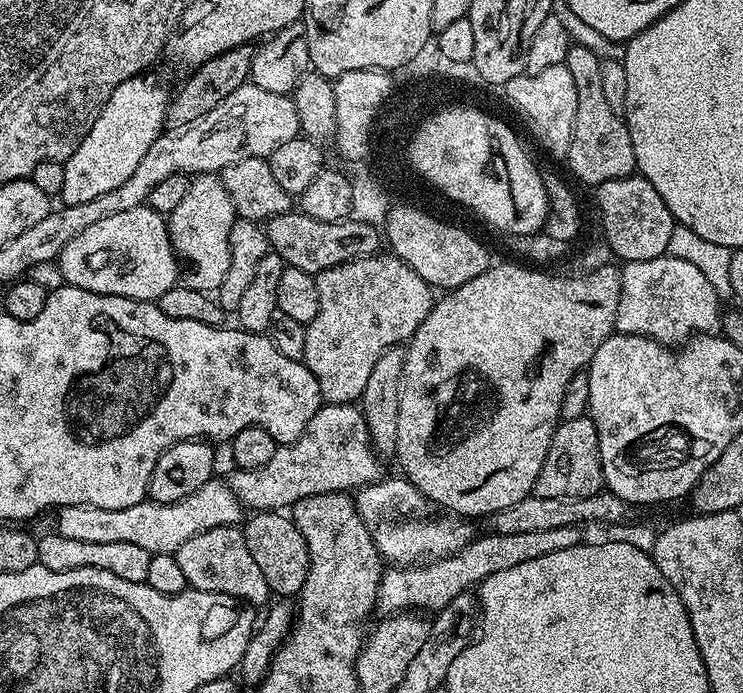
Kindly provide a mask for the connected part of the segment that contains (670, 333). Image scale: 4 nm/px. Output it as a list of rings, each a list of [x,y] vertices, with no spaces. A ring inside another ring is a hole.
[[[672,255],[629,260],[620,268],[620,301],[616,332],[648,336],[659,344],[680,346],[697,334],[712,334],[720,327],[722,300],[702,270]]]

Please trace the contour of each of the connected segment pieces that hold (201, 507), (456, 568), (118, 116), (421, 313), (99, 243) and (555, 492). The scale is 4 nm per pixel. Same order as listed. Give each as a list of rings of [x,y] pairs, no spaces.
[[[213,478],[202,486],[202,490],[194,490],[190,498],[169,504],[159,504],[147,498],[140,504],[126,506],[126,510],[102,510],[102,506],[71,504],[55,513],[54,531],[78,542],[130,542],[133,546],[142,546],[147,552],[174,554],[182,542],[194,538],[194,534],[202,534],[202,530],[239,525],[242,520],[240,512],[242,505],[236,489],[231,483],[224,481],[223,484],[219,478]]]
[[[558,526],[554,530],[533,530],[527,534],[502,534],[501,532],[488,532],[484,536],[477,535],[460,552],[452,556],[441,556],[431,562],[421,562],[411,566],[392,566],[381,575],[378,594],[376,595],[376,608],[384,614],[395,614],[409,610],[419,610],[424,614],[441,612],[458,594],[469,591],[473,586],[479,585],[490,574],[498,574],[498,570],[510,570],[522,562],[530,562],[533,558],[542,558],[542,554],[554,554],[554,550],[570,550],[570,546],[581,543],[581,529],[577,526]]]
[[[141,74],[122,82],[122,86],[110,94],[106,106],[102,106],[102,114],[98,114],[78,150],[63,161],[66,179],[62,182],[59,199],[65,205],[91,202],[93,198],[122,186],[122,182],[134,174],[146,150],[150,150],[160,133],[165,131],[169,103],[170,92],[152,74]]]
[[[395,254],[380,255],[359,256],[357,260],[330,266],[315,273],[320,309],[314,322],[306,326],[306,350],[302,362],[310,370],[310,374],[314,374],[320,399],[324,404],[350,404],[359,401],[378,358],[382,358],[386,350],[411,340],[418,326],[422,326],[426,314],[430,314],[432,309],[432,285],[414,274],[414,270],[410,270],[410,266],[406,266],[406,262],[399,260]]]
[[[147,203],[134,210],[122,210],[122,214],[110,214],[110,218],[102,218],[102,222],[94,222],[94,226],[82,230],[78,238],[70,238],[59,254],[58,263],[65,285],[153,302],[178,283],[176,275],[181,268],[170,242],[167,219]]]
[[[585,414],[557,424],[550,450],[546,454],[546,462],[542,462],[542,470],[536,479],[534,495],[538,498],[586,498],[604,487],[604,471],[600,465],[598,450],[598,430],[592,417]]]

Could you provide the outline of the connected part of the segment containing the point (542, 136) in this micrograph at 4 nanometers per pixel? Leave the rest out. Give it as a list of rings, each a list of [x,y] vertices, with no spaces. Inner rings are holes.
[[[567,63],[549,66],[539,74],[525,74],[514,78],[506,86],[508,100],[532,123],[538,139],[552,156],[567,157],[570,138],[574,134],[574,114],[578,114],[578,86],[570,75]]]

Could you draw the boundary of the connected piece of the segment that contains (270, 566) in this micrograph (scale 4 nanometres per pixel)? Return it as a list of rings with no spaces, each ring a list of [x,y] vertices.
[[[260,510],[249,516],[252,517],[249,520],[247,517],[243,521],[242,531],[254,563],[258,566],[258,570],[262,570],[273,593],[281,592],[284,595],[281,597],[284,598],[295,597],[302,590],[306,582],[306,574],[310,570],[310,554],[306,546],[306,538],[302,538],[291,515],[283,511]]]

